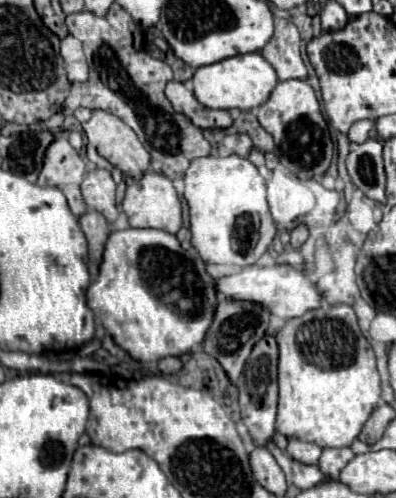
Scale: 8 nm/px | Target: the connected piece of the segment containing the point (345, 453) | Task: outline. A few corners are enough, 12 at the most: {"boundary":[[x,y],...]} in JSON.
{"boundary":[[325,448],[319,470],[339,478],[355,454],[349,448]]}

